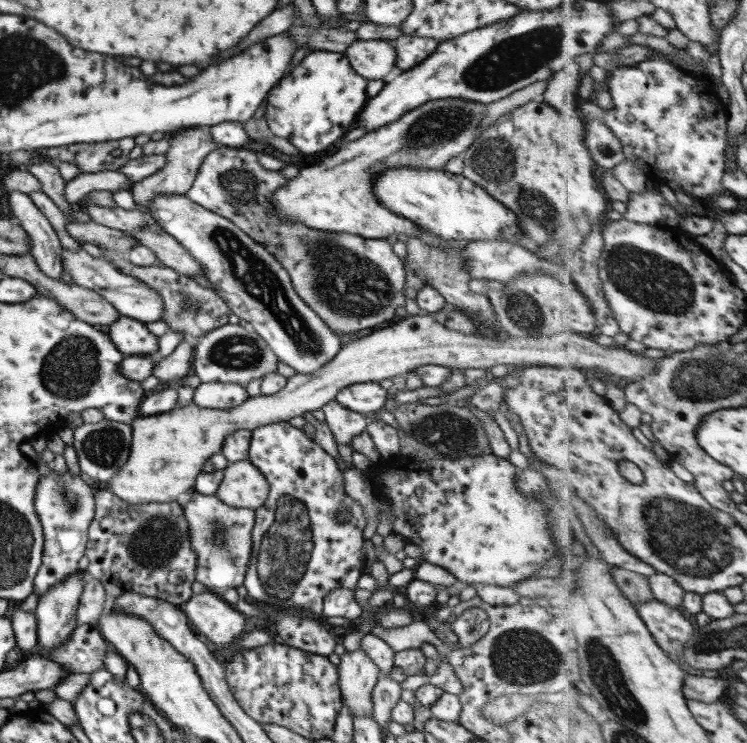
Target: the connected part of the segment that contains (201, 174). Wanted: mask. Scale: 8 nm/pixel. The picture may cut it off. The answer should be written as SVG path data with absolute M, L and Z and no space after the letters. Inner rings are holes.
M219 145L216 150L208 152L208 156L204 159L204 162L200 164L200 168L197 172L196 179L193 186L188 189L186 196L196 204L200 204L209 211L215 212L224 218L234 220L234 223L238 228L242 229L248 236L251 236L258 244L262 244L272 256L276 257L276 260L280 261L280 264L287 270L289 277L291 278L292 286L296 291L296 294L312 309L324 322L330 327L332 332L342 331L345 333L358 332L358 330L364 330L364 328L375 328L380 325L390 322L396 314L398 307L404 307L406 304L406 297L404 295L404 285L406 283L406 270L402 264L402 260L392 251L392 245L388 243L388 239L368 239L364 236L356 236L354 234L348 234L348 232L320 232L320 230L312 230L312 228L306 228L306 226L280 226L280 224L274 224L270 222L270 218L266 216L266 208L268 208L268 198L272 197L272 193L276 193L280 187L287 185L288 180L280 173L280 171L272 171L264 168L259 160L259 155L253 151L245 149L235 149L224 145Z

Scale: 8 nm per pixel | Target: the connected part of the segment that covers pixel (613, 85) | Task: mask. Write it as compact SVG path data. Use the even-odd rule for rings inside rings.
M652 56L636 65L618 67L611 73L607 84L615 105L613 109L605 110L591 104L587 94L578 106L588 122L604 120L612 130L616 130L618 138L624 144L627 160L635 161L656 183L678 187L698 200L710 200L718 194L729 194L725 177L731 109L704 75L672 64L672 60L664 56Z

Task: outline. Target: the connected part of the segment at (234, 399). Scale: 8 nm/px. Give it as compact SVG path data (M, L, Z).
M229 382L201 383L193 391L193 404L201 408L231 410L243 404L248 398L245 387Z

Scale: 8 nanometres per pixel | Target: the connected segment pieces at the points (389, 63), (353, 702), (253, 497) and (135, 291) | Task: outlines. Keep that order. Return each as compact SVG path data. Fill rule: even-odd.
M356 40L345 51L352 68L369 81L382 80L397 64L397 52L384 40Z
M360 648L342 654L337 668L343 704L350 707L352 718L373 715L372 689L380 675L379 667Z
M245 459L230 463L224 469L216 496L232 507L255 510L266 502L268 494L266 476Z
M62 248L60 252L62 266L68 271L72 277L72 282L87 289L92 289L100 294L104 299L117 311L121 316L126 316L150 324L150 322L158 322L162 320L164 314L164 301L158 291L150 288L146 283L136 279L136 277L126 275L113 267L110 262L101 257L93 257L86 250L80 248L78 252L72 252L70 248Z

